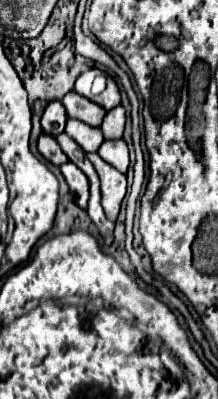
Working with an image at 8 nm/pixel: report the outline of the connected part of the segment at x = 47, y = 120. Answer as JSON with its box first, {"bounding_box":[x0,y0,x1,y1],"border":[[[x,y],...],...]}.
{"bounding_box":[42,101,66,135],"border":[[[50,101],[48,107],[44,109],[44,115],[42,115],[42,129],[44,133],[48,135],[58,135],[64,131],[64,125],[66,125],[66,113],[64,113],[64,105],[60,101]]]}

